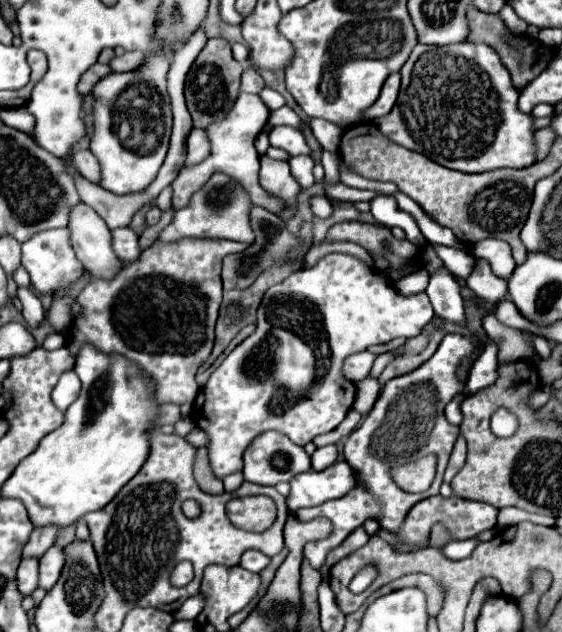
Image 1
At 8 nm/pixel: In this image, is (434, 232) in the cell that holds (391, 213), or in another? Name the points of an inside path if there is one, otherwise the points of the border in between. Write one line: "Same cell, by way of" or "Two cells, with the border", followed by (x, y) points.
Two cells, with the border (395, 197), (399, 208), (411, 214), (416, 220), (419, 230), (421, 230), (429, 244)

